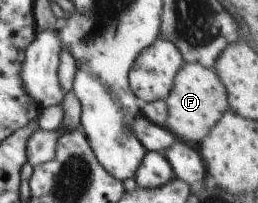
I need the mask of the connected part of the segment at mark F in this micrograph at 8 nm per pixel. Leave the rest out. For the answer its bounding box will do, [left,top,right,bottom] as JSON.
[166,63,229,143]

